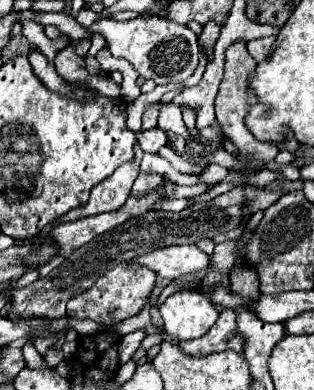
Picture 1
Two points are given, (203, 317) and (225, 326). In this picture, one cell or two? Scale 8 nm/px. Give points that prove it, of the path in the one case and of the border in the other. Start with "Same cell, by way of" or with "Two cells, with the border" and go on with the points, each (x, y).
Two cells, with the border (179, 342), (196, 340), (198, 337), (203, 337), (216, 324), (219, 314)

